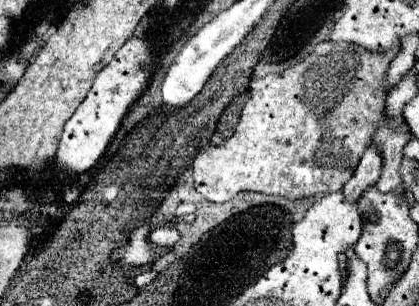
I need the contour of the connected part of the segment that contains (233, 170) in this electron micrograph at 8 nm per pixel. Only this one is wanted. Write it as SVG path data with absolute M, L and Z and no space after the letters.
M319 43L311 55L307 55L301 63L297 63L295 67L287 69L281 75L267 75L261 79L251 81L249 89L251 95L241 111L241 119L235 127L235 133L231 139L227 139L223 145L219 147L205 147L199 149L199 153L193 159L193 171L195 171L195 187L197 191L215 203L225 203L231 201L239 191L259 191L259 193L271 193L271 195L285 195L289 199L299 199L299 197L311 197L317 193L329 193L329 191L341 191L343 185L353 177L353 171L363 155L363 151L371 145L371 133L375 133L375 125L379 125L379 117L383 117L385 111L385 99L387 93L383 93L383 77L387 77L387 65L393 61L395 53L369 53L363 47L351 45L351 43Z

